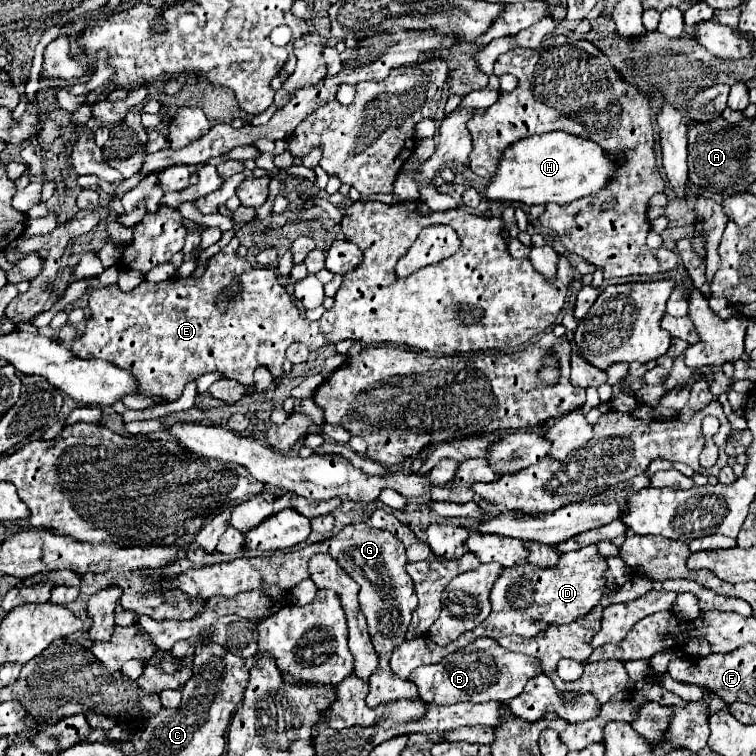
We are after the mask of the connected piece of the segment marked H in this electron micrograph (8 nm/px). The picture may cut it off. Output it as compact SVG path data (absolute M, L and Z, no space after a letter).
M555 131L545 135L523 137L509 145L495 171L491 183L485 187L485 195L499 203L525 203L525 205L547 205L547 203L571 203L589 193L597 193L609 181L615 171L615 161L593 141Z

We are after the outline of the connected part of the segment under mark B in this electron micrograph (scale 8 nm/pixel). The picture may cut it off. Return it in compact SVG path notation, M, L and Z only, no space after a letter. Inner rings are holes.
M481 637L481 639L475 639L471 645L455 653L449 653L443 661L435 665L423 665L415 669L409 675L409 681L417 685L419 697L425 703L435 703L435 705L447 705L447 703L459 703L459 701L483 703L489 699L509 701L517 697L527 685L527 681L541 673L543 669L537 659L527 655L517 655L513 651L503 649L495 639ZM489 659L495 659L495 661L489 661Z

